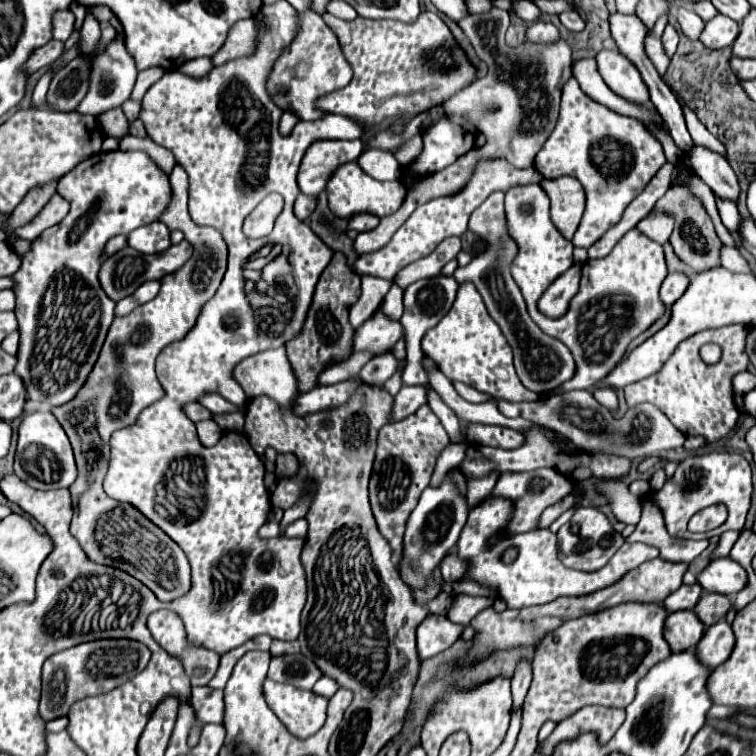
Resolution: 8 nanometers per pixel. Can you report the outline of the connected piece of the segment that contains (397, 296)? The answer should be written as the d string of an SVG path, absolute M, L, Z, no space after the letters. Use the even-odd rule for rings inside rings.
M397 283L391 285L389 293L387 293L385 299L383 299L381 309L383 309L383 313L389 315L391 319L399 319L399 317L403 315L403 289L401 289Z

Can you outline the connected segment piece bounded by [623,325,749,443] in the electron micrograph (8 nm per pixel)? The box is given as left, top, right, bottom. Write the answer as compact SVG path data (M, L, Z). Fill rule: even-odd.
M727 325L727 327L695 333L689 339L681 341L677 345L677 351L671 353L671 357L655 375L649 375L647 379L631 383L623 389L627 407L633 409L641 403L651 403L657 409L661 409L665 417L683 435L703 437L707 443L715 443L723 439L731 429L735 429L739 419L739 411L733 401L731 379L735 373L747 369L749 365L749 357L745 353L747 333L749 333L749 327ZM705 343L717 343L721 347L721 359L713 365L707 365L699 355L699 349Z

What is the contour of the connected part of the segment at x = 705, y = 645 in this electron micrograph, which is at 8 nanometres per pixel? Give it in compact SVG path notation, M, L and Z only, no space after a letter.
M721 619L715 625L707 627L703 639L697 643L693 653L697 655L697 659L703 667L715 669L723 661L727 661L727 657L733 651L733 645L735 645L735 635L731 631L731 625L727 625Z

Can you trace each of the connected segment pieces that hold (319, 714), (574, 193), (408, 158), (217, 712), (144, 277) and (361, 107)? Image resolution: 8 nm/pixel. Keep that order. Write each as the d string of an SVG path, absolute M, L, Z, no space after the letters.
M269 679L263 683L263 691L273 713L295 737L311 737L323 727L327 719L325 697L287 683L273 683Z
M561 177L561 179L544 179L541 187L550 199L553 225L559 231L565 231L565 235L571 239L585 207L585 193L581 183L573 177Z
M417 137L417 139L413 139L413 143L409 143L409 147L401 147L401 151L397 151L395 157L401 165L409 165L417 159L421 149L423 149L423 143L421 143L421 137Z
M193 687L191 705L197 713L199 723L223 723L225 717L223 691L211 687Z
M185 239L177 245L171 245L167 251L163 251L159 255L143 255L133 247L125 247L103 261L101 271L99 271L99 281L101 281L101 287L107 293L107 297L113 301L119 301L123 297L133 295L135 289L139 289L139 285L143 285L143 281L163 279L165 275L177 271L181 265L185 265L185 259L189 259L191 255L193 255L193 247Z
M423 11L413 25L395 23L395 21L373 21L373 19L363 19L363 17L355 21L343 21L343 19L325 15L323 19L339 37L343 55L353 69L353 79L341 91L335 91L333 95L319 99L317 105L323 107L327 113L343 115L355 121L365 131L373 131L387 119L397 119L405 115L421 115L429 111L431 107L443 105L447 99L451 99L453 95L457 95L461 89L469 87L477 79L475 65L467 59L465 51L461 49L461 45L457 43L457 39L451 35L449 27L443 23L443 19L437 13Z

